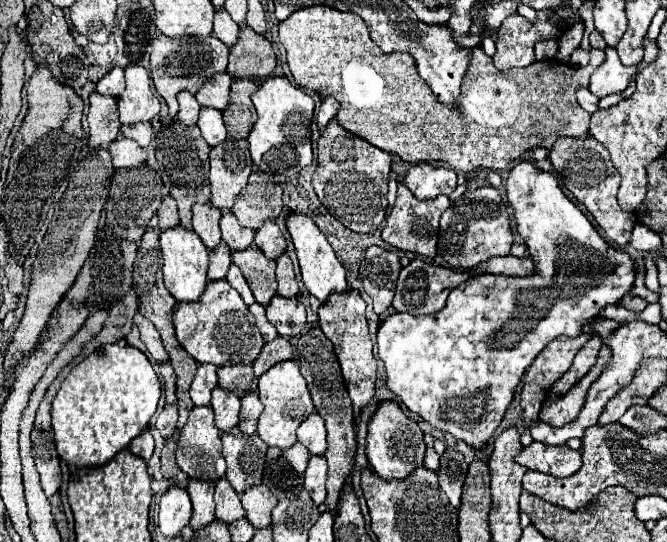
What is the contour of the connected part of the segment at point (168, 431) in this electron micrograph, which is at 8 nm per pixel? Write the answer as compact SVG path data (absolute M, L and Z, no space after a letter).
M166 404L164 410L160 412L156 420L156 428L164 438L170 438L176 430L176 418L178 418L178 406L176 404Z

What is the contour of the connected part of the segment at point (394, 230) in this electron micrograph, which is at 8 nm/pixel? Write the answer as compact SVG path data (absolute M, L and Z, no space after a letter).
M398 182L396 206L386 218L382 240L396 246L398 250L408 250L408 252L416 252L432 258L436 254L436 242L438 242L438 220L448 206L450 206L450 200L446 196L438 196L434 200L416 200L416 196L412 196L412 192L406 188L406 184Z

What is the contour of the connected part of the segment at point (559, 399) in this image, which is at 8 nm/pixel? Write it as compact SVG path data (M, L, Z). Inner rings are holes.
M602 344L594 368L590 368L590 372L578 384L574 384L574 388L570 388L570 392L566 392L566 396L548 394L542 408L540 408L538 420L546 422L550 426L564 426L564 424L570 424L572 420L576 420L584 402L586 402L590 384L602 374L602 370L606 368L606 364L610 360L612 360L612 352L606 344Z

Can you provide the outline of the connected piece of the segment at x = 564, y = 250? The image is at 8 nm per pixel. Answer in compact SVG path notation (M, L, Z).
M524 160L524 162L516 164L516 166L510 170L508 180L506 180L506 196L508 196L508 202L510 202L510 206L512 206L512 210L514 210L516 230L518 230L518 234L525 242L528 250L530 250L530 256L532 256L532 260L534 260L534 264L536 264L536 272L538 272L538 274L536 274L536 276L530 276L530 278L500 276L500 280L498 280L496 274L478 274L478 276L472 276L472 278L468 278L464 284L460 284L458 288L454 288L454 290L450 292L446 306L444 306L440 312L436 312L434 318L432 318L432 316L410 316L410 314L406 314L406 312L404 312L404 314L402 314L402 312L396 312L396 314L388 316L388 318L382 322L382 326L378 328L378 338L376 338L378 356L382 358L382 362L384 362L384 366L386 366L386 386L404 402L404 406L406 406L410 412L414 412L414 414L418 414L420 418L424 418L432 428L444 430L444 432L452 434L454 438L460 438L460 440L464 440L464 442L468 442L470 446L476 446L476 448L482 448L482 444L486 444L488 438L492 436L492 432L498 428L498 424L500 424L500 420L502 420L502 416L504 416L508 404L510 404L512 398L514 398L514 390L516 390L516 386L518 386L518 382L520 382L524 370L526 370L526 368L532 364L532 360L542 352L542 348L544 348L548 342L552 342L554 338L562 336L562 334L566 334L566 336L578 336L580 330L582 330L582 326L584 326L590 318L598 316L598 312L600 312L606 304L616 304L616 302L620 302L620 298L624 298L624 296L630 292L632 284L634 284L634 264L632 264L628 252L624 252L624 250L612 250L612 248L604 242L604 238L602 238L602 236L598 234L598 230L590 224L590 220L588 220L588 218L566 198L566 194L560 190L558 180L556 180L556 176L554 176L552 172L538 170L538 168L534 166L534 160L528 160L528 162Z

